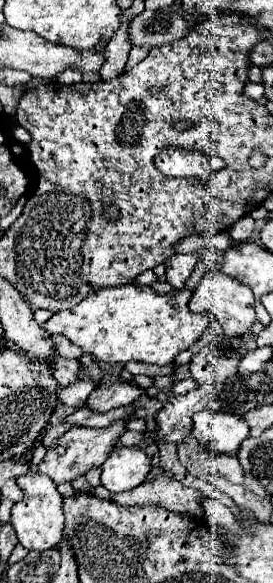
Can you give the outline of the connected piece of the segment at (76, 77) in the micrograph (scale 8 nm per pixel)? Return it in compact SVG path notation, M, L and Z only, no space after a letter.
M64 70L57 75L56 80L59 84L77 84L82 82L82 74L77 70Z

